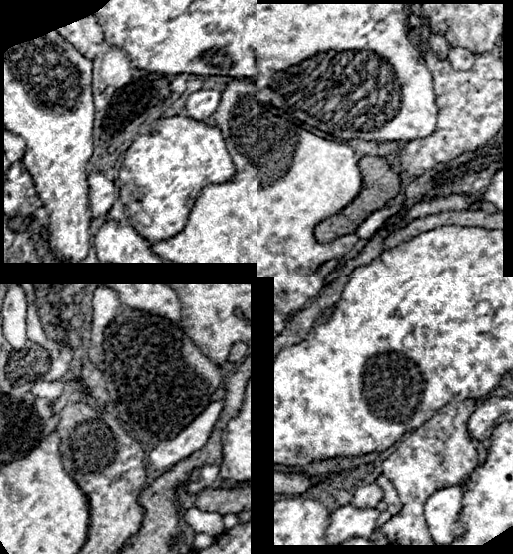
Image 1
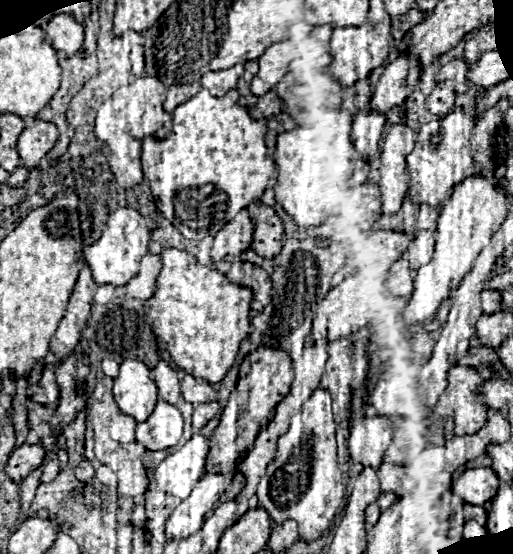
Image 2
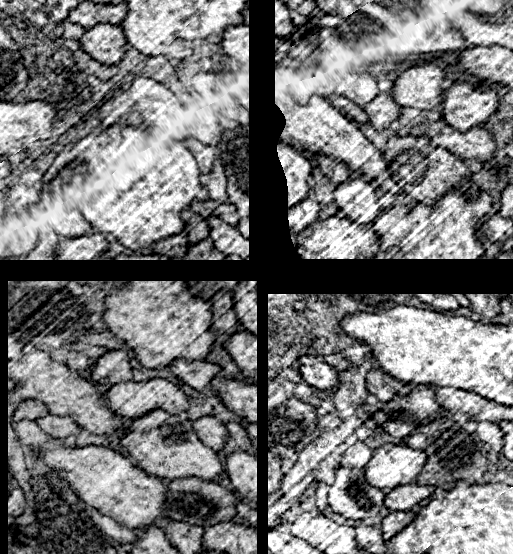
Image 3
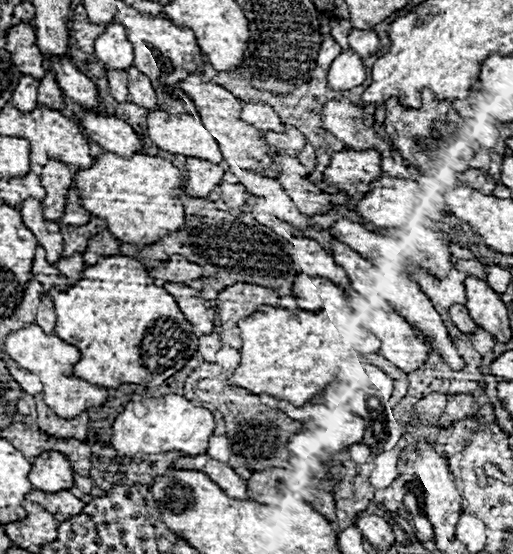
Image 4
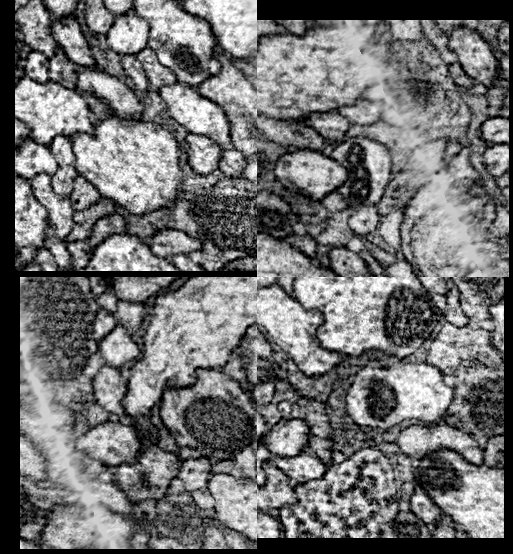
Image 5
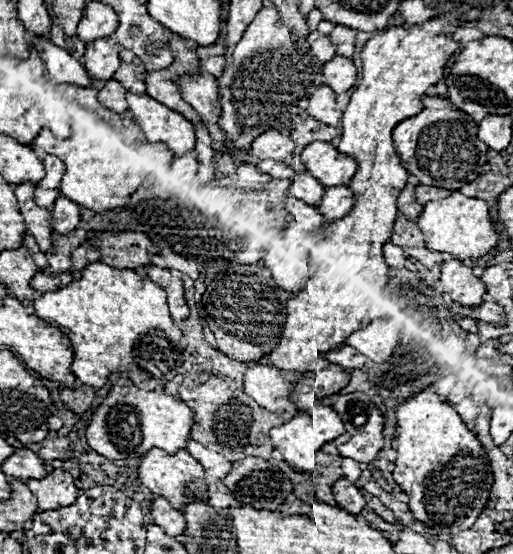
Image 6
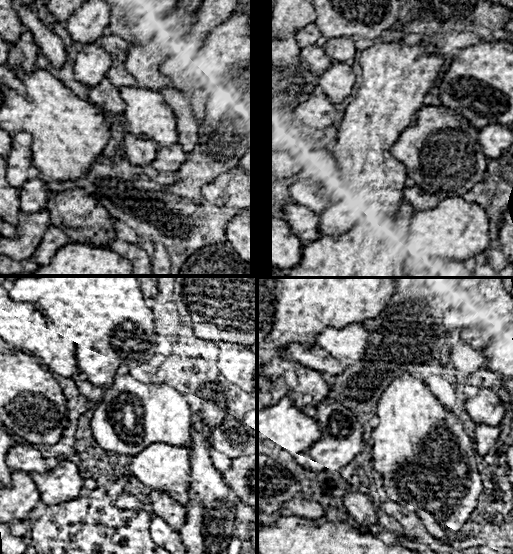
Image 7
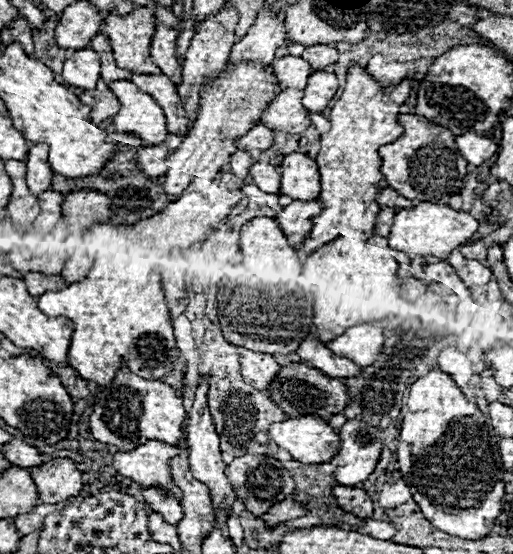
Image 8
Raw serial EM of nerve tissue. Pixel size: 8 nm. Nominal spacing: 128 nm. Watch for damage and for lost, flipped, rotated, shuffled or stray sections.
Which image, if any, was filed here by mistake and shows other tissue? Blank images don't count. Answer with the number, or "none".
1

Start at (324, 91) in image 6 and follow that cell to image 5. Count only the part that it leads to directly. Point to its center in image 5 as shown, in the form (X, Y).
(110, 387)

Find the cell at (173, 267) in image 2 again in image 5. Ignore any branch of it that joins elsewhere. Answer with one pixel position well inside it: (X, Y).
(289, 77)

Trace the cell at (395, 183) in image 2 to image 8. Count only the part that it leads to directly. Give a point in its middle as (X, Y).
(140, 114)

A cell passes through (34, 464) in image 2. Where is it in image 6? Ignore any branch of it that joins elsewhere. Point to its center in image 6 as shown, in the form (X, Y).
(349, 497)

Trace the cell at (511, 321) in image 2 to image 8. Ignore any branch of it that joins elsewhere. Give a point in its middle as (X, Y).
(321, 85)

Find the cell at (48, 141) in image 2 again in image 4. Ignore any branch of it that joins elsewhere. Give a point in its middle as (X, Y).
(50, 471)

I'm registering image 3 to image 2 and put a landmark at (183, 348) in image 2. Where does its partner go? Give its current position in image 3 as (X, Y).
(433, 514)

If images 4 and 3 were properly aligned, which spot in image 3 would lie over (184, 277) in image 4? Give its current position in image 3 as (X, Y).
(90, 243)

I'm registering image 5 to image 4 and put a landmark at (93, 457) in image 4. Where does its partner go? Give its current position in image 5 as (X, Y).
(340, 425)

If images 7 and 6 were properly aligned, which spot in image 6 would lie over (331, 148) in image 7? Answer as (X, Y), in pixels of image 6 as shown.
(329, 143)

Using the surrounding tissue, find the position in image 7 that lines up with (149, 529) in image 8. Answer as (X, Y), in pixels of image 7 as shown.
(146, 532)

